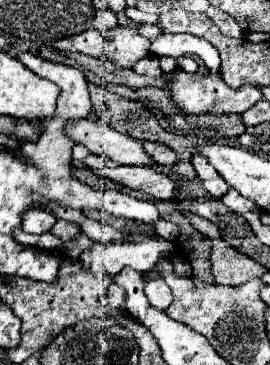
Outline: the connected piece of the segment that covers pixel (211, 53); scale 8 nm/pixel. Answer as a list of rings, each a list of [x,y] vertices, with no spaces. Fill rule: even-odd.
[[[161,33],[151,43],[151,53],[157,55],[157,57],[169,57],[171,55],[173,59],[177,59],[181,55],[197,55],[207,73],[219,75],[221,59],[219,59],[217,49],[209,41],[205,41],[201,37],[195,37],[195,35]]]

